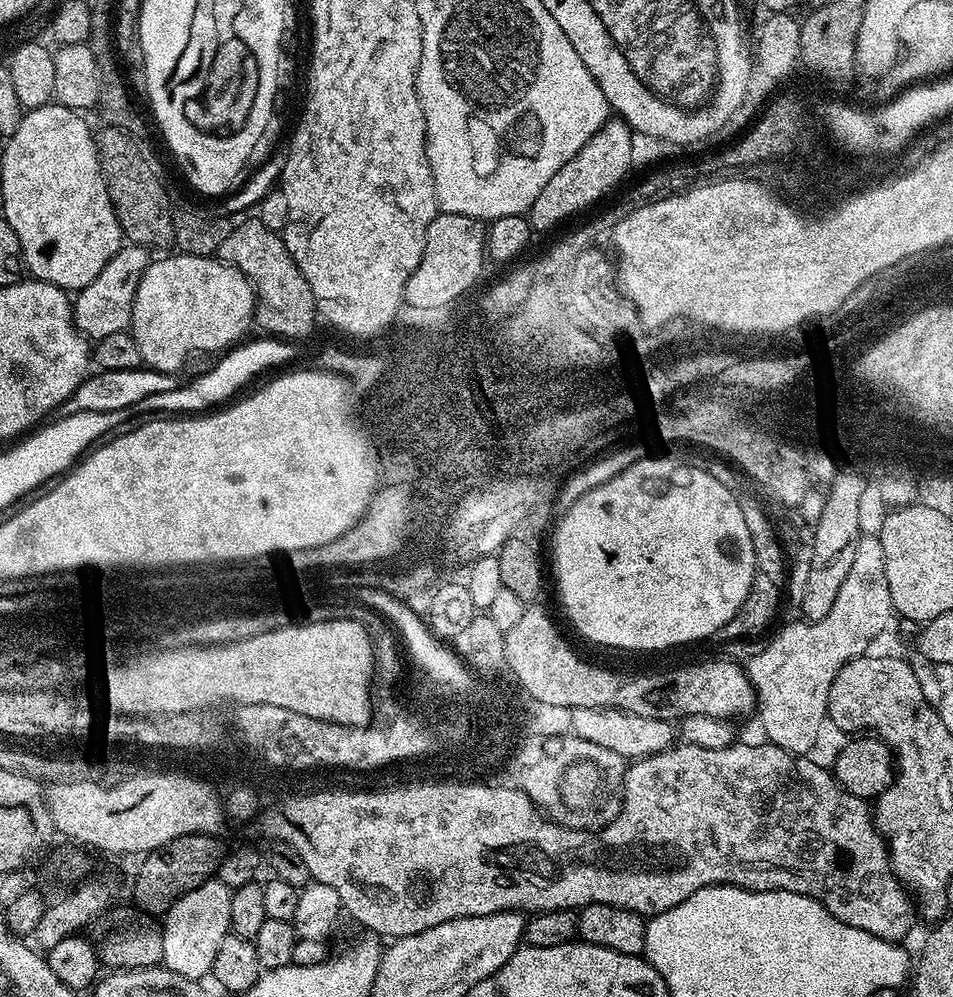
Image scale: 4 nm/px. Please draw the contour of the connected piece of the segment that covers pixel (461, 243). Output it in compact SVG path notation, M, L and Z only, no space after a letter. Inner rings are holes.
M437 214L434 222L430 222L430 230L426 230L426 250L422 254L422 262L418 262L418 270L410 274L404 287L404 304L409 309L455 305L463 292L475 286L484 268L485 235L485 221L475 220L466 214Z

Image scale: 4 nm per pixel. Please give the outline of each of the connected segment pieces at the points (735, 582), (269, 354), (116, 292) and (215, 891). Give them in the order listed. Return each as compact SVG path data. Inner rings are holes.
M652 456L649 460L637 458L628 468L616 477L610 478L604 485L590 490L578 498L560 517L556 528L556 541L552 544L552 568L556 571L556 588L560 591L560 600L564 603L564 612L572 619L572 624L588 640L601 644L604 648L625 648L628 652L660 652L663 648L676 648L679 644L692 644L695 640L704 640L707 636L719 633L738 614L746 594L756 577L756 555L754 542L750 542L750 529L746 527L746 518L742 518L742 506L736 501L737 493L729 485L723 484L695 463L679 464L668 456Z
M279 338L260 339L264 340L249 339L247 342L225 351L223 355L217 359L221 360L218 361L209 372L204 372L201 376L194 377L189 384L181 383L174 390L170 390L172 396L150 394L150 398L142 398L142 402L136 404L135 411L154 411L155 413L168 411L171 414L200 414L205 410L215 409L217 406L231 401L233 399L231 396L234 395L243 384L250 383L259 372L264 372L267 368L276 368L279 364L286 363L292 356L293 345L291 343L285 342ZM215 404L220 405L215 406Z
M131 242L125 243L116 251L114 258L102 266L102 271L90 286L79 289L72 300L72 321L75 322L78 331L83 334L89 341L95 342L106 338L106 334L118 334L125 331L132 323L132 307L134 298L138 290L138 282L142 282L142 274L148 268L150 263L150 252L147 248L142 248L138 244Z
M213 878L202 886L198 886L198 890L190 890L190 894L186 894L172 903L170 910L165 912L162 917L164 929L162 934L162 962L166 968L182 974L183 977L199 981L211 973L214 957L218 954L218 946L222 946L222 938L230 935L231 897L232 889L226 887L219 878Z

